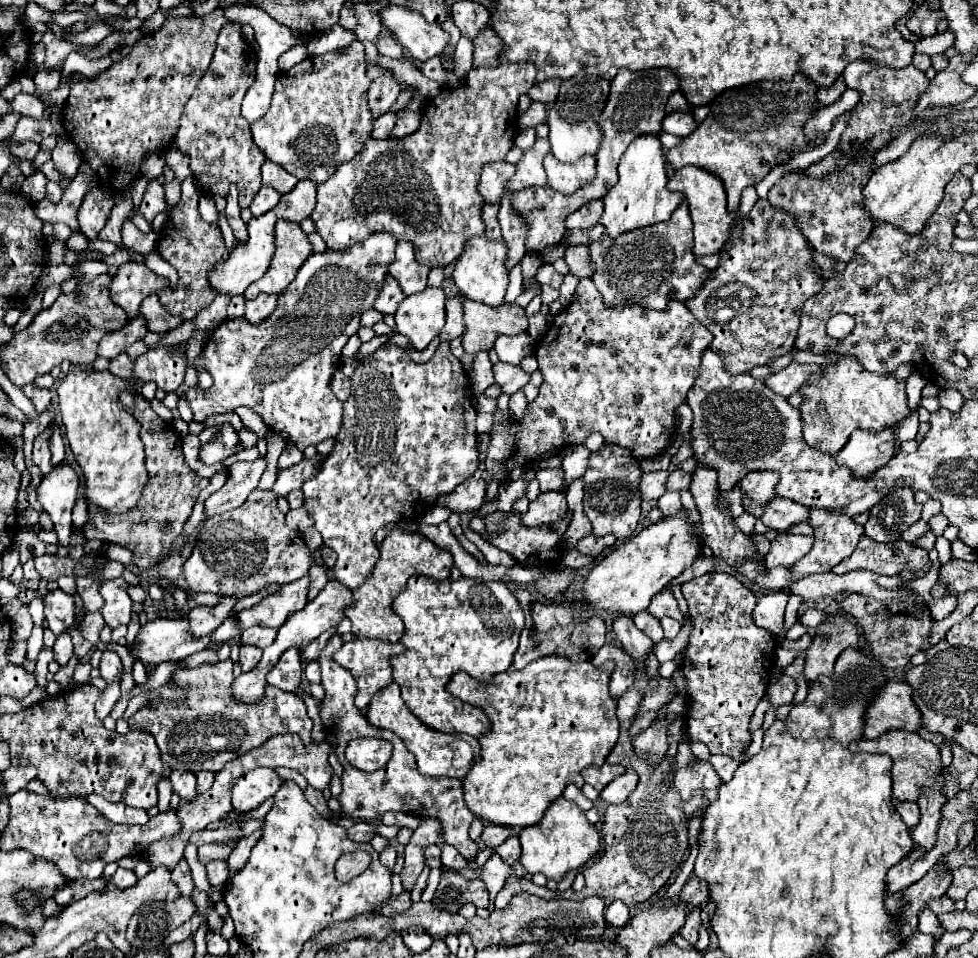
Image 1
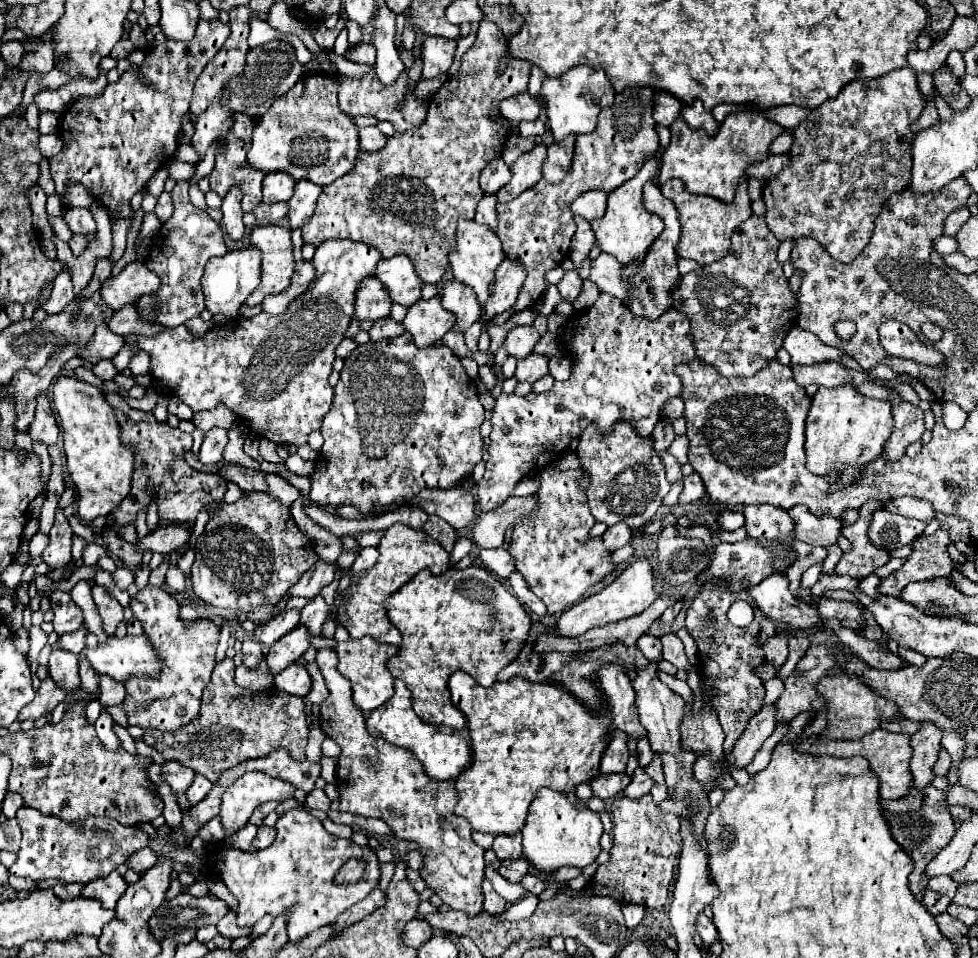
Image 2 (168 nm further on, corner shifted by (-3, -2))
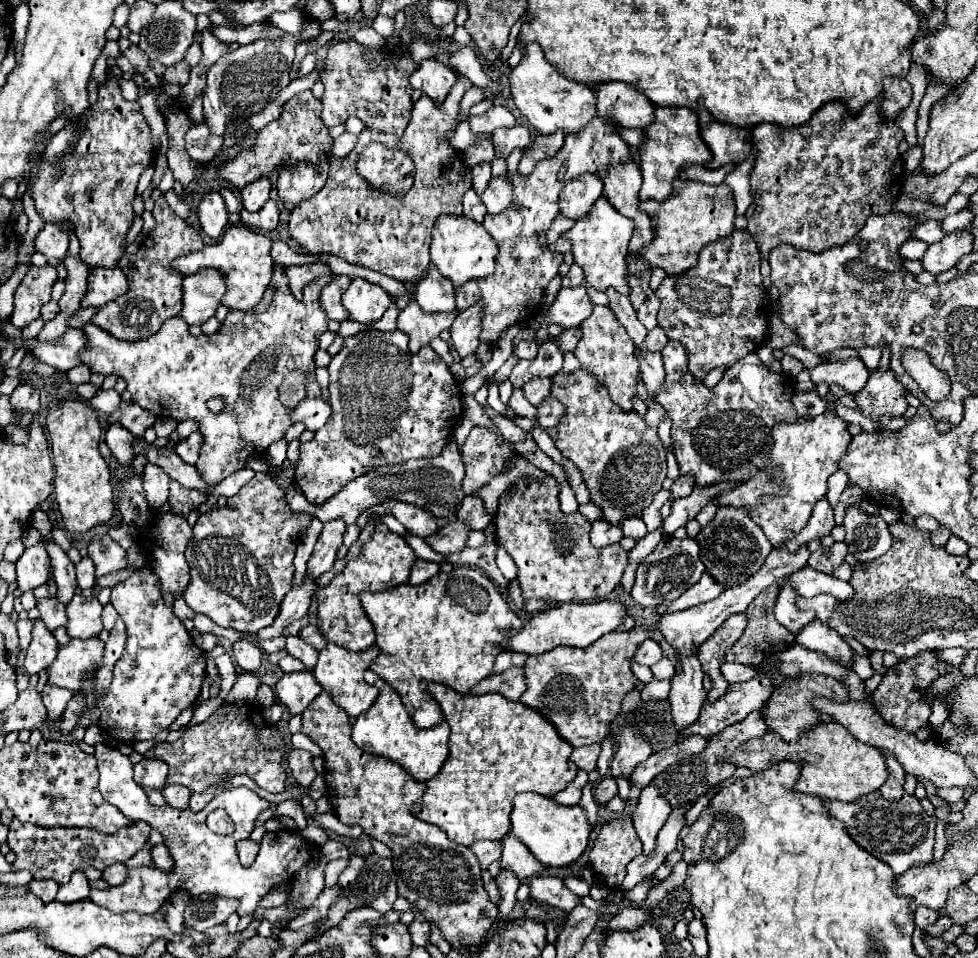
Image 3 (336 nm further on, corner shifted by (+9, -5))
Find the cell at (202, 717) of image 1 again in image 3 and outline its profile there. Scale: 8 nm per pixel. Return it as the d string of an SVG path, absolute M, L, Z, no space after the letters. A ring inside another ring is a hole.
M221 704L205 722L185 732L175 742L157 742L145 752L145 758L167 762L167 784L183 784L191 792L203 792L215 782L227 780L233 774L251 776L261 788L269 792L285 790L285 740L279 728L271 726L259 706L255 704Z

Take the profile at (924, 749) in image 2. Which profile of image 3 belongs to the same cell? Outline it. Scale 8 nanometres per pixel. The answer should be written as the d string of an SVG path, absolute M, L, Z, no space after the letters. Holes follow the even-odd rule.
M921 652L913 658L905 658L887 670L879 688L873 692L873 706L883 716L883 720L891 722L897 730L915 734L919 728L927 726L931 716L931 706L927 706L927 700L921 698L923 690L943 672L945 672L945 662L937 660L935 652Z

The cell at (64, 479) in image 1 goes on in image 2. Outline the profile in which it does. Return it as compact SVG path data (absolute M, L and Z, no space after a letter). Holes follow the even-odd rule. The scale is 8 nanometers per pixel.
M57 509L55 525L49 531L49 545L45 547L41 559L47 563L49 569L61 569L71 561L71 543L73 543L73 531L69 527L69 521L63 515L63 509Z

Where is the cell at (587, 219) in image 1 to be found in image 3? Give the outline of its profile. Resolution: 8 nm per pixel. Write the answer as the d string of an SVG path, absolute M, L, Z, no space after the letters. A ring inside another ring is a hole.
M579 176L567 182L559 196L561 214L573 220L585 218L591 212L595 200L601 196L601 192L603 184L597 176Z

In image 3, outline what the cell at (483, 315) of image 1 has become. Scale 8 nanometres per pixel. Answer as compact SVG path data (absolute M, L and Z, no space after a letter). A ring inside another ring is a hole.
M521 340L521 342L513 348L513 356L531 360L531 358L537 356L537 348L539 348L539 346L535 344L535 340Z

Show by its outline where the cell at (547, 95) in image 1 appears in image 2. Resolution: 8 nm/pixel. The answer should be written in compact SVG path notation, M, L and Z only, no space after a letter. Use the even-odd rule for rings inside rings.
M519 93L517 97L509 97L501 101L499 111L505 119L513 123L521 123L521 121L535 121L539 117L541 105L537 105L537 97L529 93Z

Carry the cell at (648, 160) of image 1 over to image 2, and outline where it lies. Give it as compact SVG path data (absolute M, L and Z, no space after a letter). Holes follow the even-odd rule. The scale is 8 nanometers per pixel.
M651 157L651 161L645 161L645 165L639 169L637 177L631 181L625 181L617 189L609 193L607 199L607 213L601 219L595 219L591 223L591 229L595 233L595 241L599 243L603 253L613 255L621 265L629 263L641 263L651 247L651 243L661 235L663 231L663 221L657 221L657 217L645 213L643 201L641 201L641 189L647 181L651 181L657 175L657 161Z

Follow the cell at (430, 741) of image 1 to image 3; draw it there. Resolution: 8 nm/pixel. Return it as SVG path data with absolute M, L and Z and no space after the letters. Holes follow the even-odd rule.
M373 670L365 672L365 680L379 688L379 698L367 712L357 716L357 720L353 724L353 742L369 754L379 754L387 760L399 762L413 778L417 778L421 782L427 782L433 776L437 776L437 772L443 768L443 764L449 756L447 722L433 726L429 730L417 728L413 724L413 720L409 718L405 706L401 704L401 698L397 696L397 692L393 692L393 688L389 688L389 684L385 684L385 680L381 680Z

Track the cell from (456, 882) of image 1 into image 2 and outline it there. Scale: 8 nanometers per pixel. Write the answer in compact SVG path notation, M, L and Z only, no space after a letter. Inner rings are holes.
M485 879L485 911L493 913L493 915L495 913L501 915L505 909L507 909L507 901L501 895L497 895L491 881Z

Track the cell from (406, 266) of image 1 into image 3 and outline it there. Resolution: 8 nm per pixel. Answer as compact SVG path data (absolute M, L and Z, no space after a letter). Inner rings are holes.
M353 278L343 294L343 306L349 310L351 320L373 322L379 320L391 306L391 296L377 284Z

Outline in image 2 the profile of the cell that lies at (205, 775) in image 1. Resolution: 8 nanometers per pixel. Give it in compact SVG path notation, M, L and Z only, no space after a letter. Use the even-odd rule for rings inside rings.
M195 775L195 779L193 779L193 783L189 785L189 789L185 791L185 795L187 795L187 799L189 799L189 803L193 803L193 805L197 805L207 793L209 793L209 789L213 787L213 783L209 781L209 779L205 779L205 777L201 777L201 775Z

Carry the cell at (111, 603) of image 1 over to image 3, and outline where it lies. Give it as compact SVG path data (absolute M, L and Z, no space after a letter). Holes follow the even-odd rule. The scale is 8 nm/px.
M75 594L73 600L67 604L67 634L71 638L97 636L103 630L101 610L103 606L97 598L85 598L81 594Z

